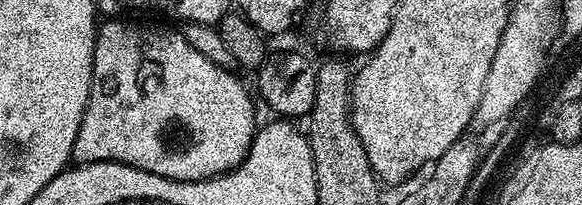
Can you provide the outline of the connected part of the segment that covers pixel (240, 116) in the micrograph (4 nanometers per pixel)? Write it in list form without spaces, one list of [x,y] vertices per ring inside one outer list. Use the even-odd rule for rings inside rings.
[[[118,16],[111,17],[106,20],[106,23],[99,25],[97,27],[94,36],[94,71],[92,72],[92,84],[90,85],[90,99],[86,105],[86,111],[82,117],[82,123],[80,124],[80,132],[76,132],[76,144],[74,145],[74,152],[72,155],[73,161],[78,164],[85,164],[88,162],[119,162],[125,166],[131,166],[132,168],[140,168],[144,172],[152,172],[156,176],[164,176],[165,178],[171,178],[177,182],[199,182],[205,178],[217,178],[220,174],[227,174],[229,170],[236,169],[241,162],[246,159],[247,154],[250,153],[250,145],[254,140],[254,135],[256,133],[256,125],[254,126],[254,102],[255,99],[252,97],[250,99],[250,94],[246,91],[246,86],[237,78],[233,73],[233,69],[218,66],[212,60],[208,60],[208,56],[204,56],[200,52],[196,52],[196,48],[192,48],[192,44],[188,44],[185,33],[179,32],[178,34],[174,30],[169,30],[166,26],[141,26],[138,22],[121,22],[123,19]]]

